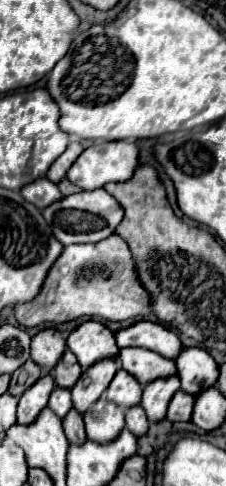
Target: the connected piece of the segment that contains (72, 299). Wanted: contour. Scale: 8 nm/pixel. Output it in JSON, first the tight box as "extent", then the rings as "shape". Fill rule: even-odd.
{"extent":[16,234,150,328],"shape":[[[112,234],[96,244],[70,244],[60,254],[58,262],[52,266],[42,294],[34,302],[16,306],[16,320],[24,328],[34,328],[42,324],[64,324],[78,318],[96,318],[110,322],[124,322],[136,316],[150,316],[150,296],[142,288],[138,274],[134,270],[134,258],[128,244],[118,234]],[[84,270],[92,270],[92,280],[78,280]]]}

